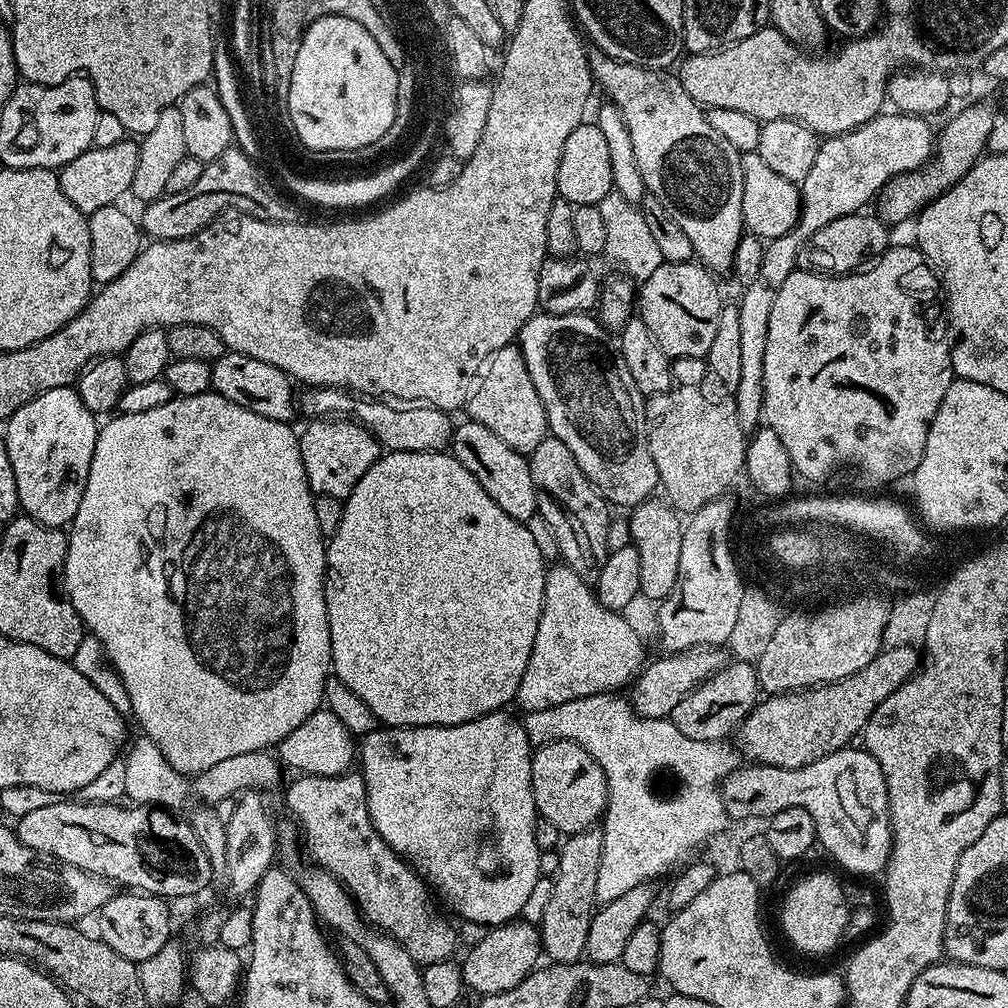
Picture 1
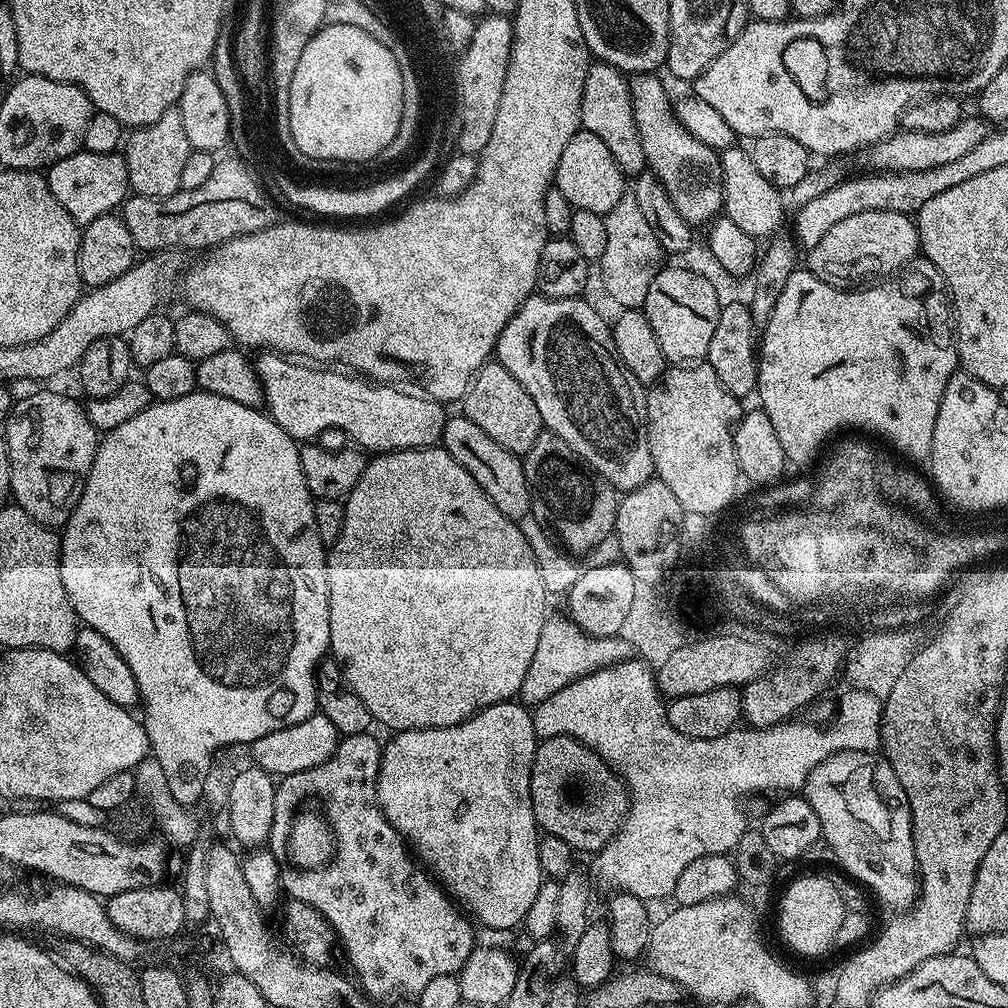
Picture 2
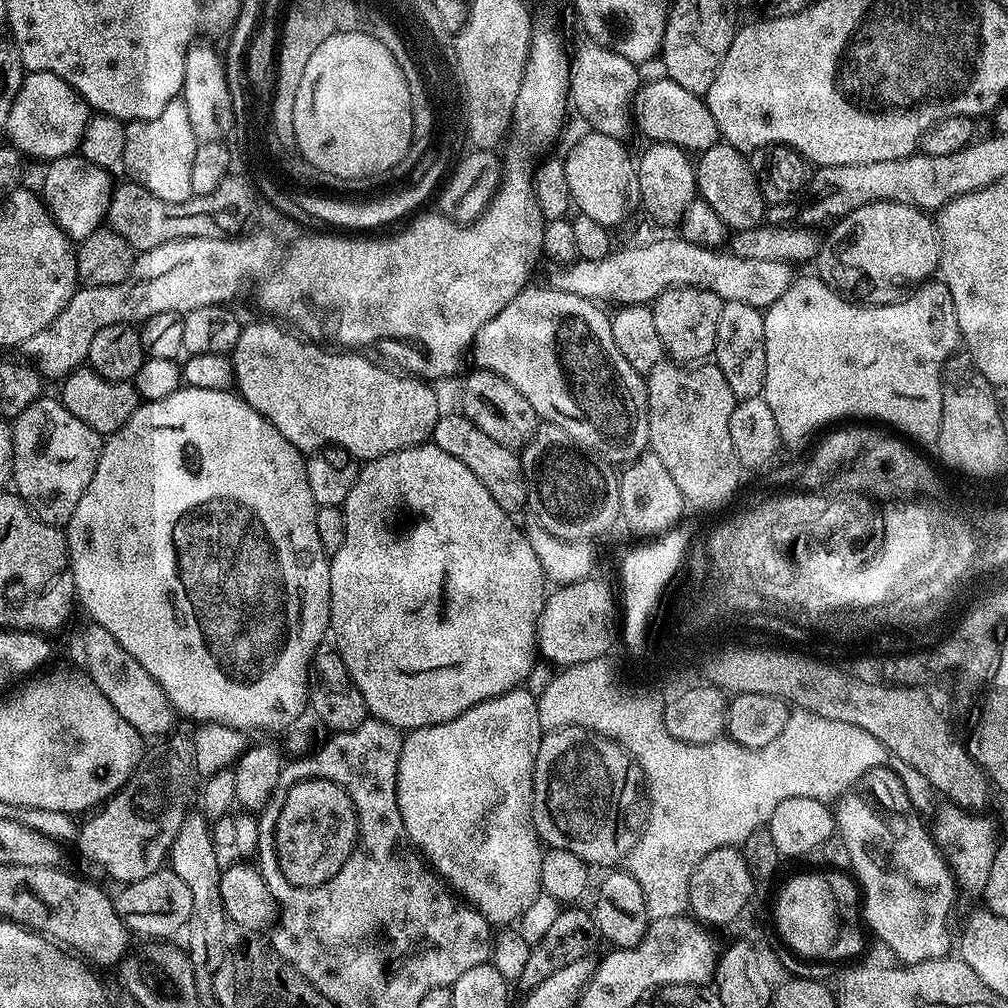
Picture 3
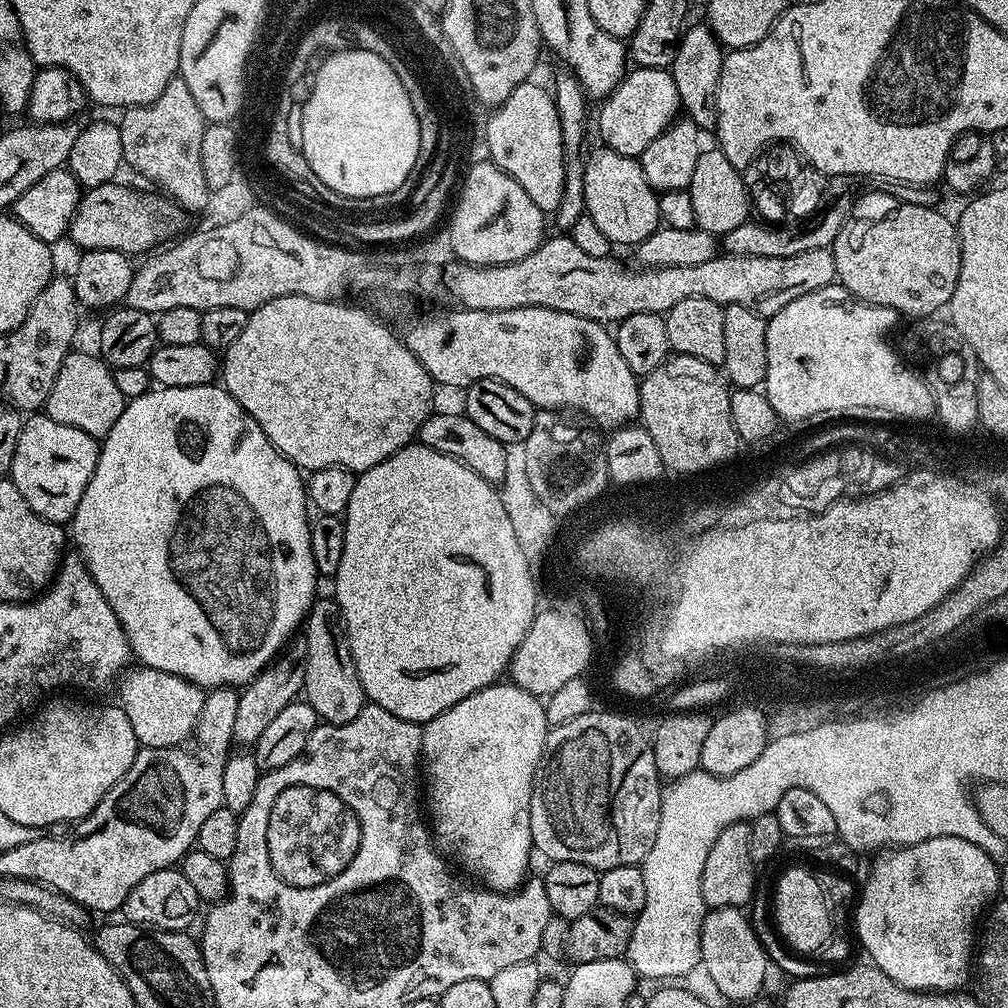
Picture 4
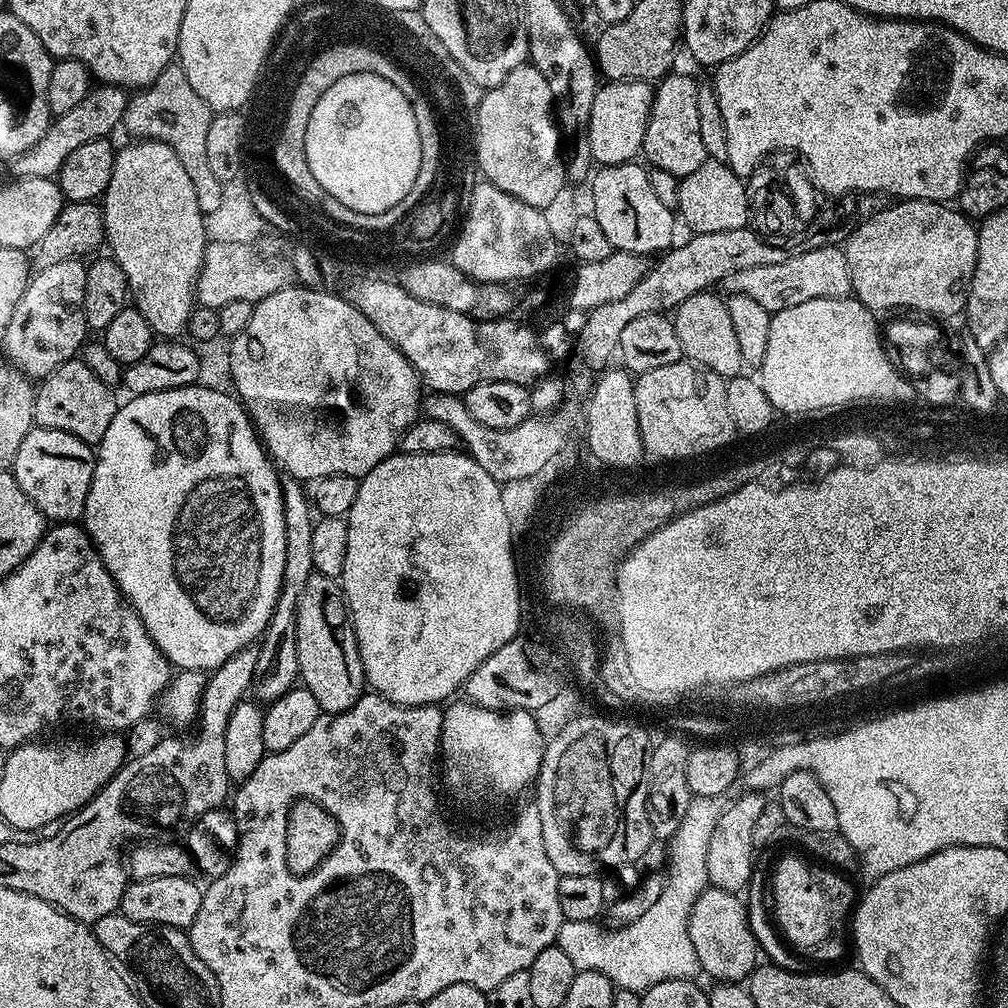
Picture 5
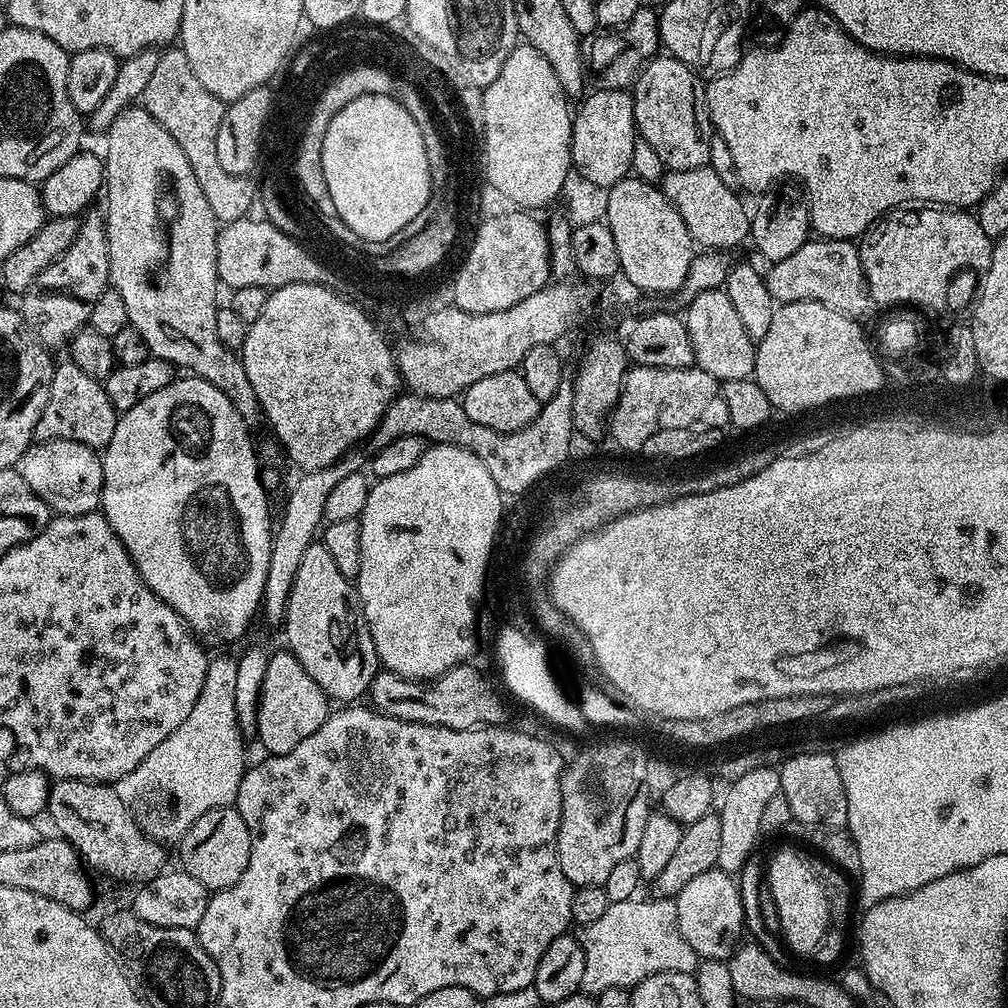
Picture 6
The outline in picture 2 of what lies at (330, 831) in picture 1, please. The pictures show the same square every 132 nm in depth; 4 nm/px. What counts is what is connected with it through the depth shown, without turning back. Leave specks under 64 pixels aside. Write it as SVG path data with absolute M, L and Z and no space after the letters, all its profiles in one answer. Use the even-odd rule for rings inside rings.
M363 732L345 736L321 764L315 765L313 769L283 777L276 786L272 834L266 841L267 847L271 848L273 853L277 856L283 855L294 820L302 811L319 811L327 826L331 828L333 844L324 861L314 868L292 872L293 882L300 887L294 892L294 896L295 899L309 904L328 920L329 929L334 933L339 947L340 944L344 947L344 956L352 967L351 975L355 983L372 1002L404 1000L407 996L419 997L420 991L432 979L456 976L466 958L470 958L473 948L477 947L473 921L417 863L404 837L396 832L394 826L384 817L384 811L381 810L376 797L381 755L381 741L376 741L372 734Z

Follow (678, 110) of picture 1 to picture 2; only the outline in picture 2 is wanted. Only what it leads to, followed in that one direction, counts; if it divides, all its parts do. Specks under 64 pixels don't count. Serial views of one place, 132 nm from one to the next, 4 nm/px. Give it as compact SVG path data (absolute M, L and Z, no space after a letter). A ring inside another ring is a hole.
M636 74L631 77L634 120L646 150L647 167L664 183L676 209L693 226L711 221L724 207L724 188L720 182L720 157L717 149L698 142L680 125L673 101L656 74Z

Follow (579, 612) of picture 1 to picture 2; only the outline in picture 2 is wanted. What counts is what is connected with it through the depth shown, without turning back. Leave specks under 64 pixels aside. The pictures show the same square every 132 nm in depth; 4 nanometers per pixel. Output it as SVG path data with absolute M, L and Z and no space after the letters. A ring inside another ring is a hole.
M549 618L544 622L542 638L538 638L538 650L534 650L534 659L530 662L530 670L526 670L526 678L522 678L519 703L535 706L546 702L550 694L562 690L570 682L593 672L595 668L604 668L618 660L629 659L633 655L631 644L615 636L587 636L571 619L555 620Z

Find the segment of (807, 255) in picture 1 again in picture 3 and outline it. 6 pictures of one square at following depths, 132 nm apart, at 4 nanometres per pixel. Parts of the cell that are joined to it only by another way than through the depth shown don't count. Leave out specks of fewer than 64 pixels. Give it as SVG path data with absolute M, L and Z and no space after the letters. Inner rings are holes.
M879 200L843 216L827 232L818 257L820 279L837 292L872 306L897 303L899 288L931 281L940 267L940 229L922 208Z

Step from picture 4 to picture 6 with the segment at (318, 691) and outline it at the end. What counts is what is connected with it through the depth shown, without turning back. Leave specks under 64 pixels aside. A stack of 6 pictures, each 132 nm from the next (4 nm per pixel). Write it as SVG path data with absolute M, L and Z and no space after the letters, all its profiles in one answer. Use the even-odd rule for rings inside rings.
M322 542L306 546L306 554L302 554L302 562L298 565L298 572L294 574L294 586L290 586L290 598L286 602L282 631L288 639L287 651L293 652L298 662L302 662L302 670L306 670L306 674L310 674L314 682L318 682L329 701L356 702L363 692L365 695L371 689L372 679L378 671L374 638L370 638L368 623L356 596L353 581L347 580L342 570L338 570L330 550L326 550Z

